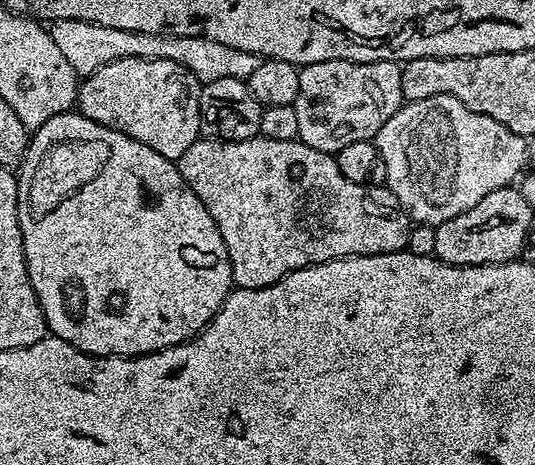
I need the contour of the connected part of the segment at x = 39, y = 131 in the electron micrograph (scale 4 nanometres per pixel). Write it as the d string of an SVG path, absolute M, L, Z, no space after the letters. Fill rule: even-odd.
M71 110L56 114L48 118L44 126L33 129L21 168L34 168L34 164L38 164L38 152L42 152L42 136L62 136L62 140L106 140L106 144L110 144L110 152L114 152L114 160L110 160L110 168L106 168L106 176L102 176L98 184L90 184L90 188L86 188L82 196L74 196L70 204L62 204L62 208L58 208L54 216L46 216L42 224L26 224L26 229L22 232L28 278L32 282L32 290L36 290L36 298L40 302L40 310L46 319L47 329L64 342L76 346L81 352L87 352L89 356L147 356L150 352L159 352L182 344L186 340L193 340L222 308L222 303L235 287L235 282L224 238L220 238L220 230L216 222L212 222L212 214L204 210L204 202L200 202L200 198L192 194L192 190L178 173L177 163L156 154L156 150L144 146L144 142L136 142L136 138L128 138L108 126L100 126L84 118L81 112Z

